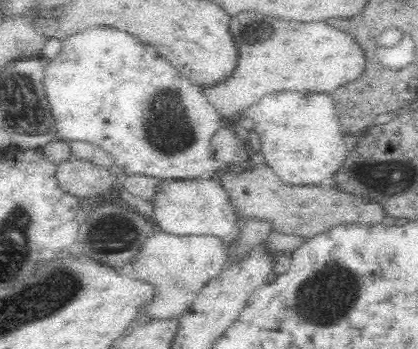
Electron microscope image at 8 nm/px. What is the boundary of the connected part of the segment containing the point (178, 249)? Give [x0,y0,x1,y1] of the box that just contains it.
[134,230,232,318]

